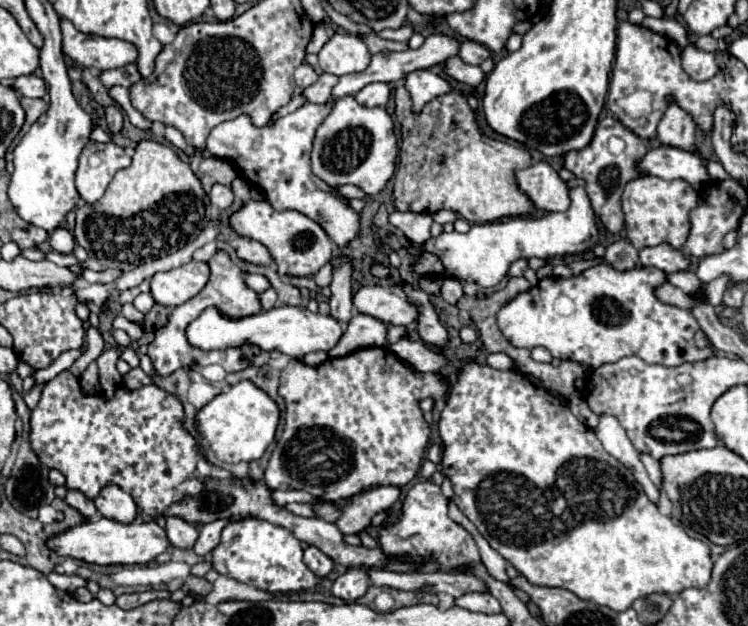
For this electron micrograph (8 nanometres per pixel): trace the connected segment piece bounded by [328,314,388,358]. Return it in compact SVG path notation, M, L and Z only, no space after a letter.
M356 314L348 324L346 330L342 334L342 338L338 340L338 346L334 346L334 350L328 352L328 356L336 358L336 356L346 356L358 348L366 348L366 346L384 346L386 344L386 324L368 316L368 314Z

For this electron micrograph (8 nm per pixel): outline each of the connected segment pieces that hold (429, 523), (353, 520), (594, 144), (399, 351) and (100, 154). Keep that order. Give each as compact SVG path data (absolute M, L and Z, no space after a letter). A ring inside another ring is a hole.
M430 480L418 482L410 488L410 492L404 498L402 518L392 526L382 526L378 530L378 540L384 554L390 558L404 556L404 554L422 556L422 558L432 556L434 560L424 564L420 568L422 572L436 572L436 570L454 572L462 564L474 566L480 562L480 554L474 538L448 516L448 502L440 492L440 486L436 486Z
M378 486L360 496L340 500L338 504L342 506L344 514L338 520L338 528L344 534L358 534L360 530L370 526L374 514L388 510L398 498L400 498L398 486Z
M606 116L604 120L598 122L596 126L596 134L590 142L590 146L586 146L584 150L574 150L574 152L568 152L566 154L566 160L564 160L564 166L568 170L572 170L576 174L576 178L582 178L586 182L586 192L588 192L588 198L592 202L592 208L596 212L596 216L600 218L602 226L612 232L612 234L618 234L624 226L624 216L622 216L622 208L620 208L620 196L622 196L622 190L624 186L638 178L640 172L636 170L636 162L646 154L646 144L642 138L638 138L634 132L630 132L628 128L622 126L622 122L614 120L612 116ZM612 136L618 136L626 142L626 148L622 154L612 154L608 150L608 140Z
M400 338L396 344L390 346L390 350L418 370L442 370L448 364L446 356L440 350L434 350L424 342L414 342L408 338Z
M88 142L80 154L76 170L76 190L88 204L100 200L112 180L112 176L130 166L130 156L124 154L122 146L114 142Z

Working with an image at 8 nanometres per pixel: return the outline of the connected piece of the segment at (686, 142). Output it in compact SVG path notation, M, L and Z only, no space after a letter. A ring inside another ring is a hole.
M670 106L666 110L662 122L658 124L658 140L664 146L680 148L680 150L686 150L686 152L700 156L696 142L694 142L694 136L696 136L694 120L680 106Z

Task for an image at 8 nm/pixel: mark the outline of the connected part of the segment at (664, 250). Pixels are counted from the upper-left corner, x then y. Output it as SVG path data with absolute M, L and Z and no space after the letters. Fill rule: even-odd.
M658 244L652 248L644 248L640 252L640 264L642 266L654 266L660 268L666 274L672 272L686 272L690 270L690 260L682 250L674 250L670 244Z

